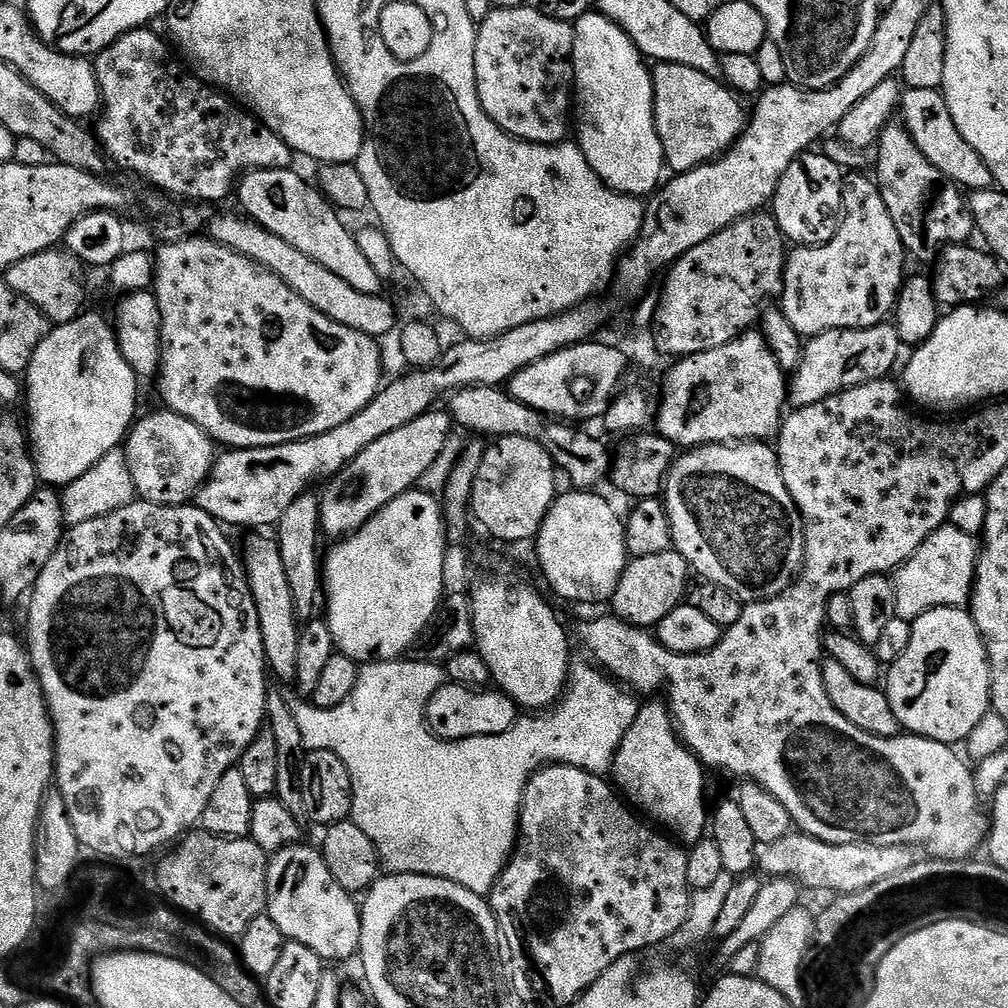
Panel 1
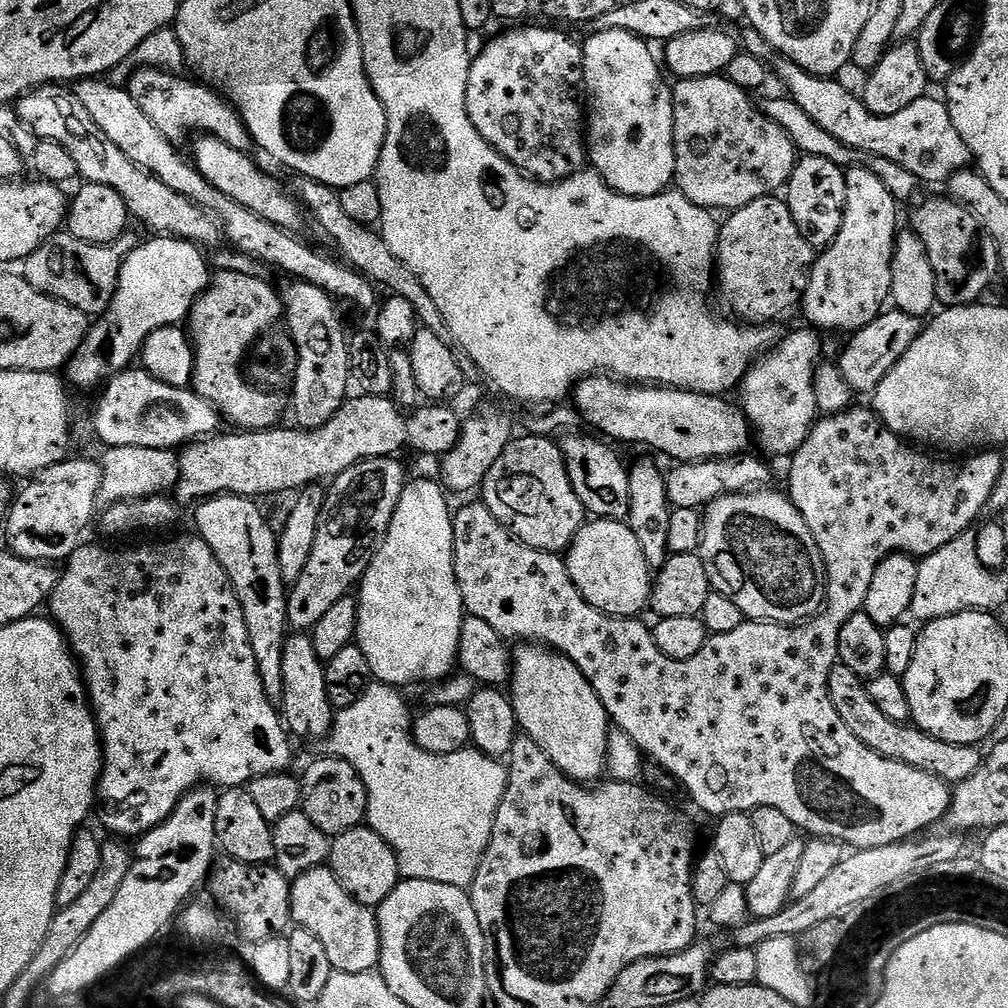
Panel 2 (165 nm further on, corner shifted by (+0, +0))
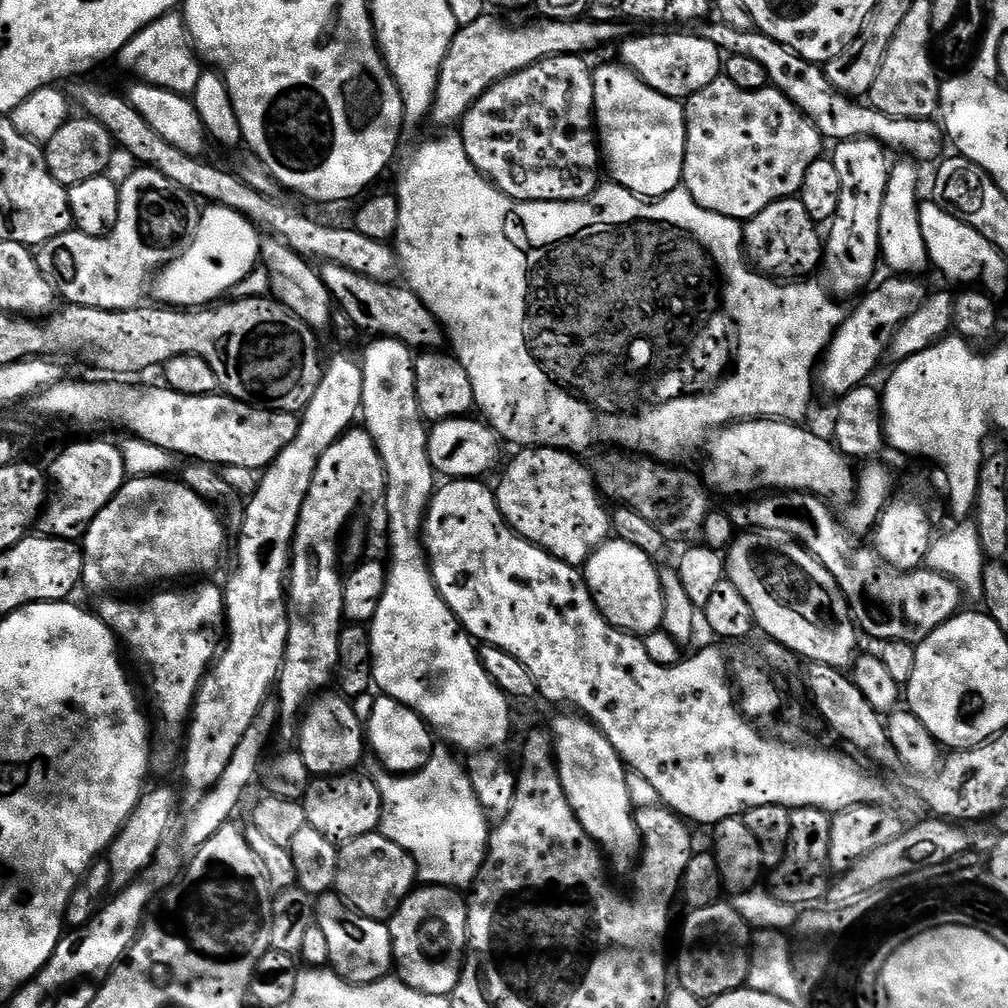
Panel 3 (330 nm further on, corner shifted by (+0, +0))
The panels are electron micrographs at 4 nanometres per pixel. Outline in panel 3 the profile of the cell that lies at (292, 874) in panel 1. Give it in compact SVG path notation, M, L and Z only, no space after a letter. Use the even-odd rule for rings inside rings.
M325 894L315 901L316 924L322 926L330 949L328 964L331 971L337 972L342 979L351 984L373 984L385 979L393 971L392 930L385 921L366 918L357 908L352 908L339 894Z

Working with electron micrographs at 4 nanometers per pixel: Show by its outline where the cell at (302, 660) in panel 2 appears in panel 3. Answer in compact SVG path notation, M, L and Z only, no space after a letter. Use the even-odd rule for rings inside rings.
M325 690L304 710L298 724L298 751L313 777L351 773L366 756L366 724L356 713L353 701L336 690Z

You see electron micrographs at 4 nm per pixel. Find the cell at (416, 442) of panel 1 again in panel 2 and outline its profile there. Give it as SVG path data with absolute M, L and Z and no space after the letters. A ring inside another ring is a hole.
M390 456L363 460L350 466L350 470L342 470L327 485L310 562L306 562L306 570L288 593L288 626L293 633L311 633L330 606L359 585L402 498L406 475L398 461Z

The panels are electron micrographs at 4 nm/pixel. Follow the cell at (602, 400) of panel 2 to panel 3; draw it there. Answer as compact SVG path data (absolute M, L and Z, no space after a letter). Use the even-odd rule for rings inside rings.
M761 418L758 420L741 420L713 431L707 437L708 465L702 471L702 479L713 493L721 492L732 498L748 498L765 490L778 492L810 492L814 496L848 496L854 492L854 468L849 457L845 456L831 439L823 440L816 432L800 428L799 423L786 420Z

